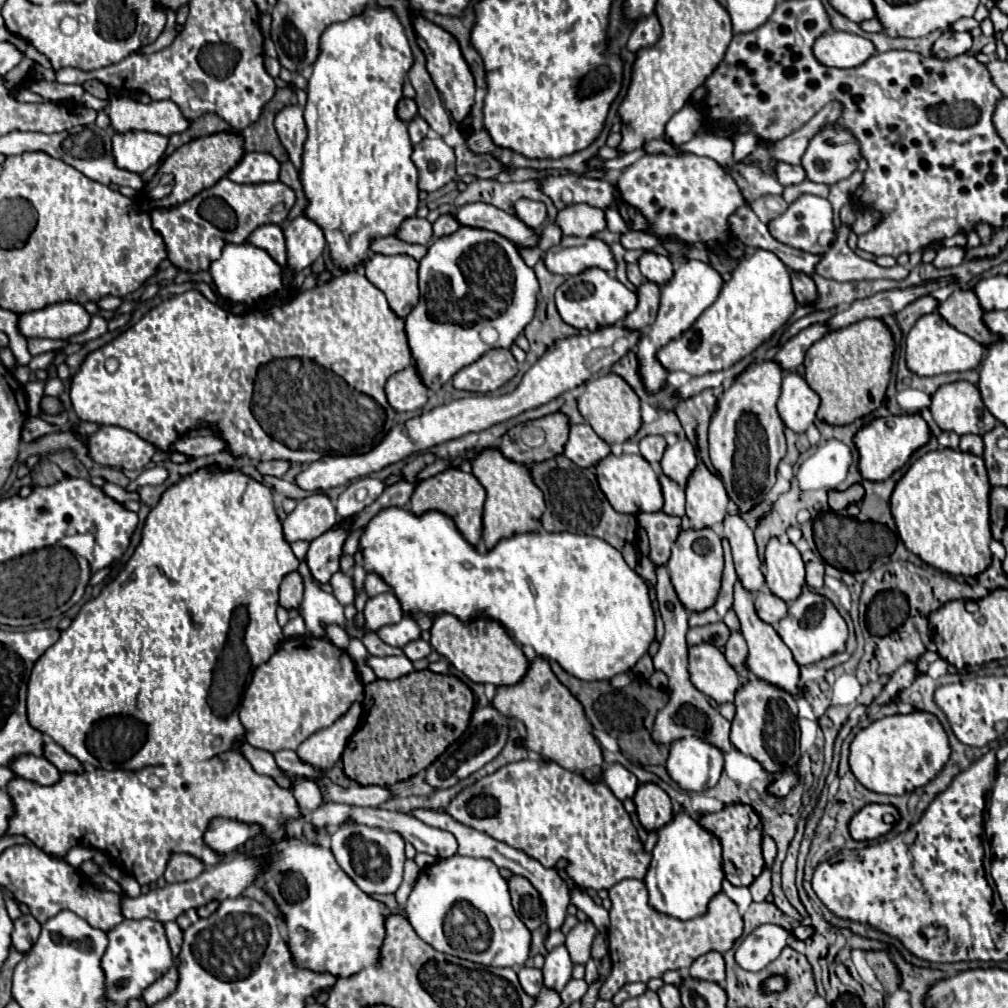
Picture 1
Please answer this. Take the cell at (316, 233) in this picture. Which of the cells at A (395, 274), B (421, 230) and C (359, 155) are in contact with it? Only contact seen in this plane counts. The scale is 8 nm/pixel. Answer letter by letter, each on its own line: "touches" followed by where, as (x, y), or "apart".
A: apart
B: apart
C: touches (319, 226)

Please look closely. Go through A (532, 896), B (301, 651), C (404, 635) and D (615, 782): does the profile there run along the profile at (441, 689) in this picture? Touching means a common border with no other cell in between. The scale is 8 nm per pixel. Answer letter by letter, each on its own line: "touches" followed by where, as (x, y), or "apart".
A: apart
B: touches (363, 693)
C: apart
D: apart

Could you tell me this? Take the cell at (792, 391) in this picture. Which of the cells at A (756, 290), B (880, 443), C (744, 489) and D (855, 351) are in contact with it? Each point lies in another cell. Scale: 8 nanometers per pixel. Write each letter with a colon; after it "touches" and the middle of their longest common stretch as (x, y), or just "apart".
A: apart
B: apart
C: touches (777, 401)
D: touches (815, 392)

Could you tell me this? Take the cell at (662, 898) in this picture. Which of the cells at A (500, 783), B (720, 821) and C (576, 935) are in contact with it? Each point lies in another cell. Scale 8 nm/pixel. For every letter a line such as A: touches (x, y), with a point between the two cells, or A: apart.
A: touches (649, 867)
B: touches (720, 843)
C: apart

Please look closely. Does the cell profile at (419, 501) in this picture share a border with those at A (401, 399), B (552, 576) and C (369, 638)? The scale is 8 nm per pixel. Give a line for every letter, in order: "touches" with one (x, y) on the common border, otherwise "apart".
A: apart
B: touches (451, 518)
C: apart

